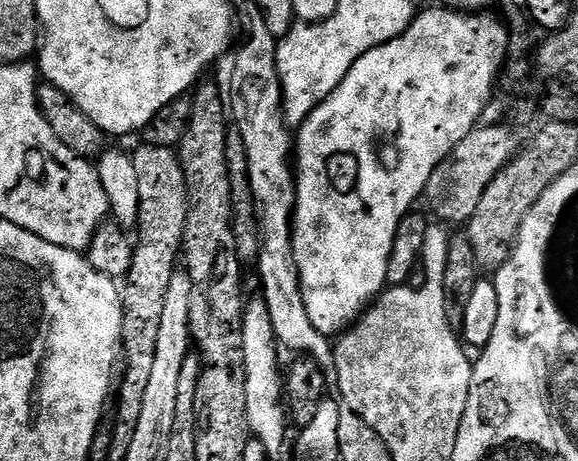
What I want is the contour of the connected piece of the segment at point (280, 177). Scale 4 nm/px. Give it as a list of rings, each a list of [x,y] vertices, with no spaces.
[[[253,16],[249,22],[249,39],[233,62],[229,90],[227,86],[227,106],[231,111],[232,125],[243,136],[243,144],[247,148],[251,192],[255,196],[257,228],[261,235],[261,250],[257,254],[255,269],[261,277],[261,286],[265,289],[263,297],[267,304],[267,312],[271,316],[271,328],[275,332],[278,343],[284,349],[286,346],[289,350],[298,350],[296,352],[298,355],[314,358],[323,372],[326,383],[333,384],[337,380],[333,355],[334,343],[330,335],[319,332],[319,328],[311,324],[311,316],[307,316],[307,304],[303,304],[301,277],[293,259],[293,209],[297,203],[297,180],[291,159],[295,154],[295,142],[291,137],[291,128],[285,122],[285,101],[281,91],[281,77],[277,71],[277,43],[278,39],[273,38],[271,32],[267,32],[261,17]]]

